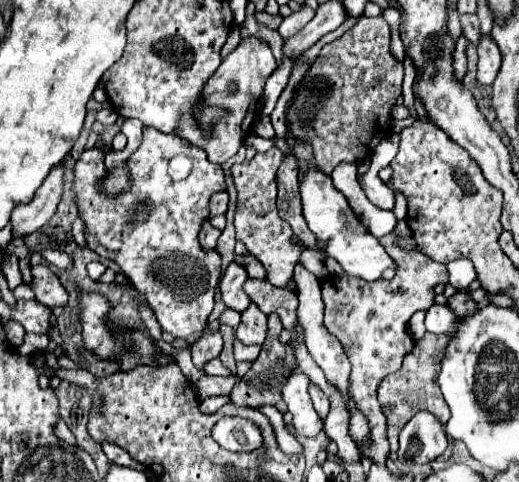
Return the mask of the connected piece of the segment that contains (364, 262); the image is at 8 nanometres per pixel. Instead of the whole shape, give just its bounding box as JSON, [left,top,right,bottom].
[295,141,393,281]

